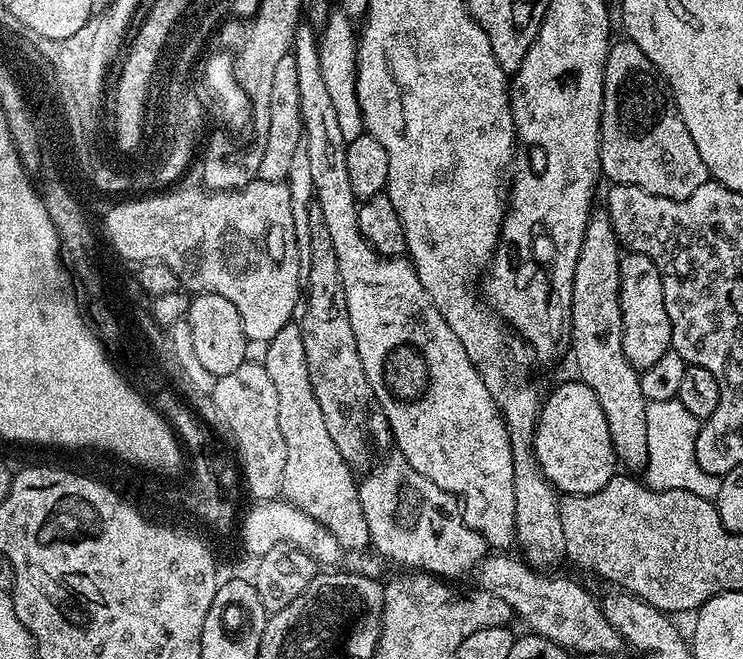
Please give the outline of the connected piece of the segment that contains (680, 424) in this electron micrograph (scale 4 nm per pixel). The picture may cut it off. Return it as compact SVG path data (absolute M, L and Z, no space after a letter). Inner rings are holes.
M680 400L649 404L646 410L648 463L642 469L648 487L656 490L690 490L690 494L715 501L721 477L711 476L696 461L696 435L700 432L700 425L701 421L696 420Z

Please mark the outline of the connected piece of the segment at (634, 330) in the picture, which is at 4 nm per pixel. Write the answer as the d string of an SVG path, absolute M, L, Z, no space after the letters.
M628 252L620 261L620 305L622 306L622 350L626 350L626 358L630 366L643 370L654 366L662 354L666 354L672 347L672 327L670 318L666 314L666 302L662 294L662 278L658 266L649 256L640 252Z

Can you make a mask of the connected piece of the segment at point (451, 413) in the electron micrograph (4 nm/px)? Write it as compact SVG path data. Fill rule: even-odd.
M307 22L301 23L293 36L290 54L294 58L294 66L298 73L298 99L300 109L302 109L302 122L304 123L304 138L302 143L306 146L306 155L310 163L310 175L314 182L314 190L316 191L314 203L322 210L322 220L326 222L326 230L330 233L330 242L334 242L334 254L338 257L338 274L342 274L342 290L346 294L346 314L350 314L350 330L354 330L354 342L358 346L358 358L362 358L362 370L366 370L366 378L370 382L370 386L374 390L374 394L378 398L382 410L386 414L388 425L392 431L395 451L399 455L404 456L406 462L410 466L414 466L414 470L418 470L418 474L422 474L422 478L430 478L430 482L434 482L434 486L438 486L456 497L464 513L464 521L472 530L478 534L482 534L482 538L487 542L489 549L511 549L508 547L513 547L516 544L516 515L514 514L516 499L514 498L512 442L508 439L508 425L505 424L504 418L500 414L500 408L490 394L490 390L486 390L486 382L482 382L480 371L476 369L476 364L470 362L470 354L466 354L466 346L462 346L458 334L454 334L454 330L450 330L446 318L442 318L442 314L434 306L430 294L422 286L422 282L418 278L416 268L413 266L412 261L398 256L383 256L382 254L378 254L370 246L368 239L362 234L362 230L358 226L358 210L360 209L360 204L354 194L354 186L350 186L350 174L346 170L348 141L342 138L342 129L338 126L338 117L334 111L334 102L330 99L326 81L322 78L322 62L318 58L318 45L318 36L312 25Z

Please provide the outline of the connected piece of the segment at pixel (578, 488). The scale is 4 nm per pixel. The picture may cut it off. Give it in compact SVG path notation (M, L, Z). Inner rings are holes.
M578 378L571 379L543 397L536 432L532 436L532 452L536 455L541 474L557 493L585 496L602 490L602 486L617 475L618 461L610 442L606 414L602 414L594 390Z

